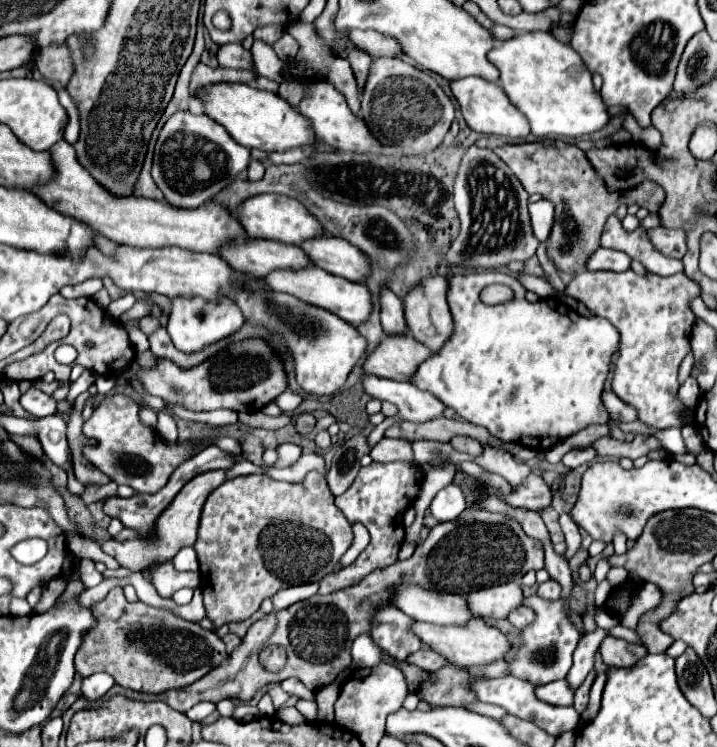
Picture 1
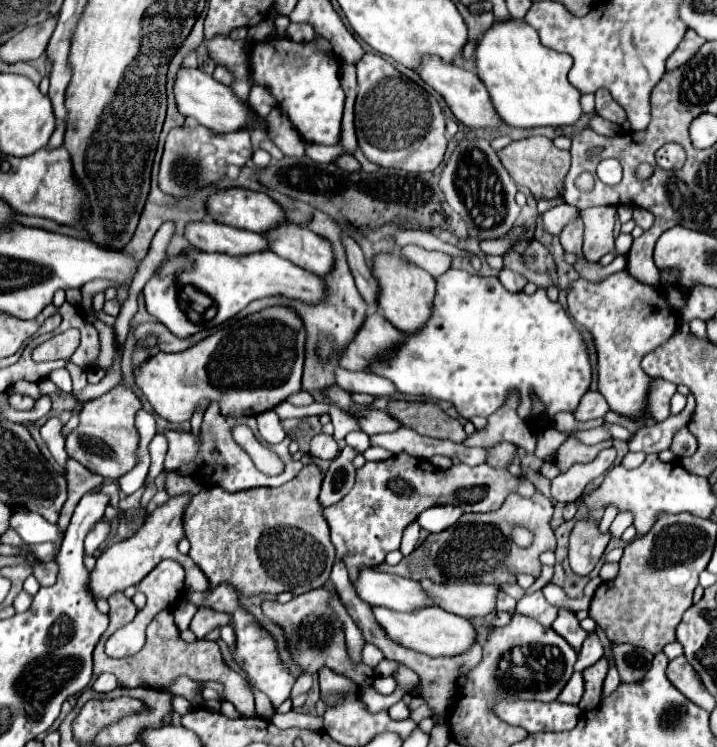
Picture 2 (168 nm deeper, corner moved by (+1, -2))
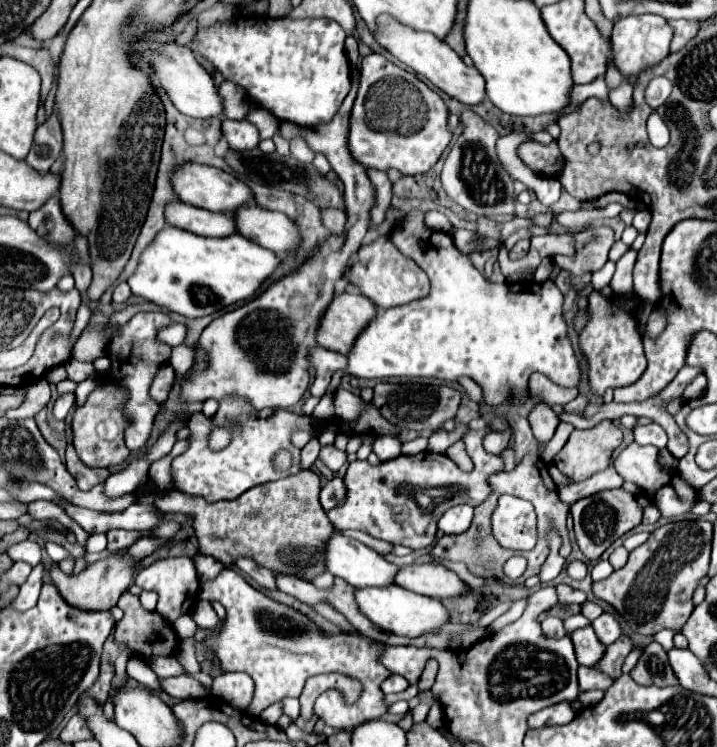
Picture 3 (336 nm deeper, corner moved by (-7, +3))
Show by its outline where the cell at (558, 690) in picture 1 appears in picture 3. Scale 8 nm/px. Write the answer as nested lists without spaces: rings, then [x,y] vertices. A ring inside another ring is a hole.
[[[578,667],[578,683],[580,683],[580,691],[588,691],[588,689],[608,689],[614,679],[608,677],[606,673],[598,671],[596,667]]]

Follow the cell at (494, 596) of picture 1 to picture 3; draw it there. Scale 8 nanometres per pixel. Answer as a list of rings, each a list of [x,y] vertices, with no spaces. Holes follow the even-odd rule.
[[[406,565],[400,567],[394,583],[426,597],[434,599],[450,599],[458,595],[466,595],[468,587],[458,579],[456,573],[448,571],[442,565]]]

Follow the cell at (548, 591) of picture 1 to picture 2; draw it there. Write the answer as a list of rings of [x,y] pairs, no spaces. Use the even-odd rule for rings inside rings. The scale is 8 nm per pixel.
[[[542,590],[524,596],[524,598],[518,602],[516,610],[518,610],[520,614],[526,614],[526,616],[536,618],[542,626],[550,626],[550,624],[554,622],[556,614],[558,614],[558,608],[552,606],[552,604],[544,598]]]

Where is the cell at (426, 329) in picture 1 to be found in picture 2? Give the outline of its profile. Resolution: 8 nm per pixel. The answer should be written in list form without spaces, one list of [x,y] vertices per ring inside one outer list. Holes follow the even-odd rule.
[[[380,254],[374,258],[374,276],[380,282],[378,304],[386,320],[406,334],[420,332],[424,328],[424,322],[428,322],[428,318],[432,316],[436,280],[426,270],[410,266],[400,256],[390,256],[390,254]]]

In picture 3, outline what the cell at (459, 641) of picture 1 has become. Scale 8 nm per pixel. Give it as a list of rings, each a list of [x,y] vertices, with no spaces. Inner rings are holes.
[[[398,585],[388,587],[368,587],[368,589],[354,589],[356,605],[360,613],[364,613],[374,625],[382,627],[384,631],[404,635],[404,637],[420,637],[422,633],[436,629],[448,621],[446,607],[432,597],[424,597],[418,593],[410,593]]]

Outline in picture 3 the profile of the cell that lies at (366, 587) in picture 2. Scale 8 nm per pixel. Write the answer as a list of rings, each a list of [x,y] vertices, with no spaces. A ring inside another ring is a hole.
[[[334,533],[326,541],[324,567],[334,577],[342,577],[344,581],[348,581],[352,587],[374,587],[374,585],[376,587],[386,587],[386,585],[394,583],[394,575],[398,571],[396,565],[388,563],[382,555],[378,555],[376,551],[372,551],[364,543],[360,543],[356,539],[350,539],[350,537],[344,537],[340,533]]]

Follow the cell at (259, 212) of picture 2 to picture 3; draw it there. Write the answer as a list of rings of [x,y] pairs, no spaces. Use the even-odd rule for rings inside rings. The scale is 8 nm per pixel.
[[[192,161],[178,163],[170,175],[170,181],[172,181],[172,191],[180,201],[208,211],[232,213],[252,199],[252,191],[242,181],[234,179],[230,173],[224,173],[222,169],[216,169],[216,167],[192,163]]]

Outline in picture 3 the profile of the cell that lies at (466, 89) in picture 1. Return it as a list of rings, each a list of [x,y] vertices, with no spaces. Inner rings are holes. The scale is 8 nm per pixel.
[[[380,15],[376,21],[374,39],[388,53],[392,53],[398,61],[402,61],[404,65],[414,69],[418,75],[426,77],[432,85],[436,85],[440,91],[448,93],[450,97],[458,99],[460,103],[478,105],[484,99],[486,91],[484,91],[484,77],[480,75],[480,71],[476,67],[464,65],[464,61],[456,55],[456,51],[452,51],[444,41],[436,39],[432,33],[408,29],[408,27],[400,25],[396,19],[392,19],[388,15]]]

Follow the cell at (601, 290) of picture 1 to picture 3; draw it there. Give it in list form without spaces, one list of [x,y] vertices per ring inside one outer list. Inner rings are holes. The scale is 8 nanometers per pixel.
[[[592,291],[588,295],[588,303],[590,303],[590,321],[586,323],[580,335],[580,351],[588,363],[590,391],[602,397],[608,387],[616,389],[638,381],[646,369],[646,357],[642,351],[642,337],[636,329],[634,311],[612,311],[610,301],[600,291]]]

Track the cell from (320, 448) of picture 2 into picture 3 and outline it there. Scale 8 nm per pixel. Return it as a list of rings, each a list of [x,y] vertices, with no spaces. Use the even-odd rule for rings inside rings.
[[[330,445],[330,447],[322,447],[318,459],[320,459],[330,471],[340,471],[342,465],[346,463],[346,453],[344,453],[344,451],[338,451],[334,445]]]

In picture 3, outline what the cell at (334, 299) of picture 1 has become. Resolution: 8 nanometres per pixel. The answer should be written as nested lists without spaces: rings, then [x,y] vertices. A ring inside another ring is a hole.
[[[164,227],[142,251],[136,271],[128,277],[128,285],[134,295],[194,319],[210,315],[218,307],[250,299],[278,263],[280,257],[276,253],[238,233],[234,237],[200,237],[186,229]]]

